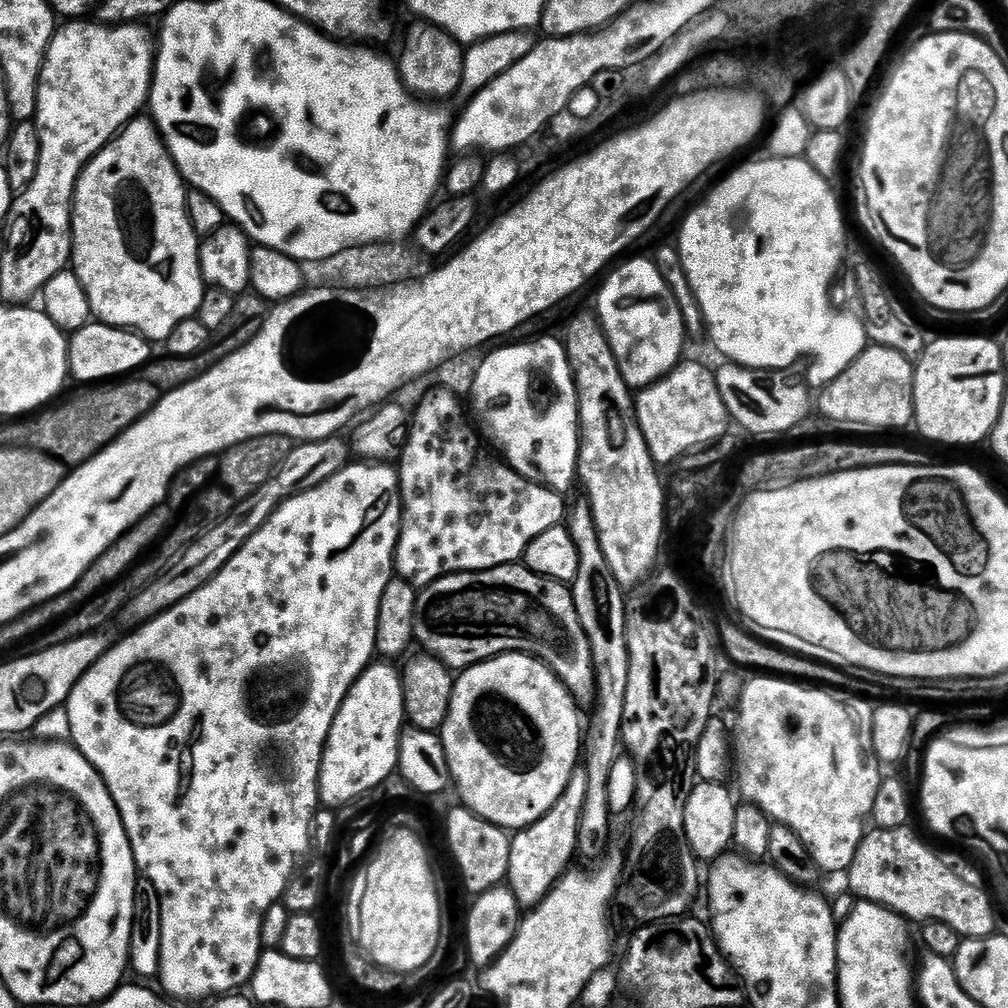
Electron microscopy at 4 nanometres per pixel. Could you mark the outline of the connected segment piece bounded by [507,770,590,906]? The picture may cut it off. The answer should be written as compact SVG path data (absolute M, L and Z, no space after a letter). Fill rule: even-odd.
M587 771L573 772L566 790L558 798L558 802L554 802L551 810L542 818L538 818L538 822L534 822L529 828L519 829L512 836L507 883L521 905L540 904L561 876L569 871L573 863L572 855L577 855L578 852L578 830L589 787L590 778Z

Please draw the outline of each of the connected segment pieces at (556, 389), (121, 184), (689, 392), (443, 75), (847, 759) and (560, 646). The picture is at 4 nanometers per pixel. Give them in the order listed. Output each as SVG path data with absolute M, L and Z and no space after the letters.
M536 340L533 344L512 344L509 348L500 348L497 352L492 352L484 361L480 360L476 369L473 388L470 393L470 400L476 407L475 419L484 423L486 431L492 435L492 440L501 448L503 459L518 474L522 474L527 480L532 480L536 484L544 484L548 488L553 488L555 492L568 494L572 487L578 484L578 469L580 466L580 393L576 388L576 375L572 372L572 363L568 360L568 349L563 343L556 340Z
M137 118L125 124L120 135L111 140L100 153L92 158L89 164L84 165L84 173L76 183L76 193L72 199L72 259L70 261L71 271L82 282L86 290L86 298L90 298L93 317L99 323L109 324L115 328L127 328L135 330L141 336L147 336L149 341L167 341L170 334L174 334L174 326L178 322L193 319L199 313L202 306L202 298L206 291L202 266L200 265L201 237L197 236L194 226L188 217L188 193L184 178L176 169L175 162L164 145L164 138L160 129L148 118Z
M677 364L667 376L639 389L635 401L638 426L642 426L650 454L660 466L675 465L693 450L723 438L730 428L730 417L718 390L715 371L704 364Z
M420 22L417 25L409 34L408 41L404 44L404 53L401 54L400 60L398 59L400 79L413 96L440 102L436 100L444 100L462 88L466 52L460 41L453 38L445 28L427 22Z
M756 674L752 681L749 682L748 685L745 686L744 689L740 692L740 717L736 720L736 734L734 730L734 768L736 764L736 784L740 787L739 795L743 797L747 803L753 804L754 806L758 806L761 808L766 815L768 815L768 819L775 822L776 824L785 824L787 828L790 830L794 830L798 834L798 838L802 838L802 842L806 842L806 846L810 850L810 854L814 854L814 862L818 862L818 866L825 873L828 872L840 872L840 874L847 873L848 867L852 865L854 862L854 854L858 854L858 846L862 842L862 838L864 837L866 831L866 825L864 823L869 823L872 811L874 810L874 798L878 794L878 786L880 785L880 781L882 779L882 765L880 760L876 757L876 751L874 750L874 734L872 733L872 727L874 726L874 718L872 717L874 708L869 701L855 695L855 694L837 694L832 690L825 690L820 686L809 686L804 682L793 682L788 678L777 678L772 674Z
M523 563L503 564L490 570L481 572L455 572L449 576L443 576L442 579L429 584L416 597L416 640L421 644L425 653L437 656L437 658L453 670L463 670L472 667L474 664L481 664L484 660L493 660L496 656L503 656L505 652L527 652L535 654L543 660L553 672L559 674L564 684L572 691L572 695L577 698L583 696L591 697L596 691L596 667L592 665L592 651L586 630L578 618L576 603L572 597L572 589L567 584L562 584L558 580L552 580L548 576L539 576L538 573L529 570Z

